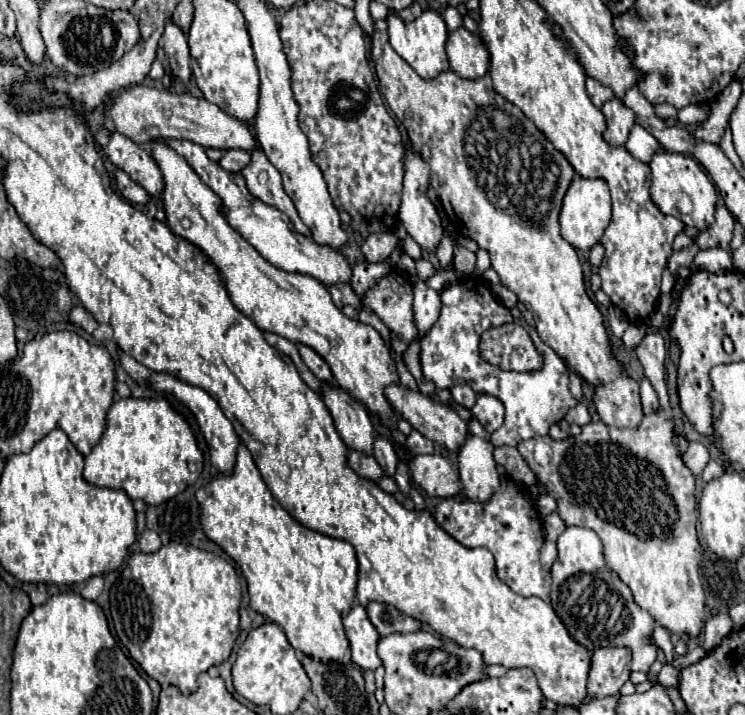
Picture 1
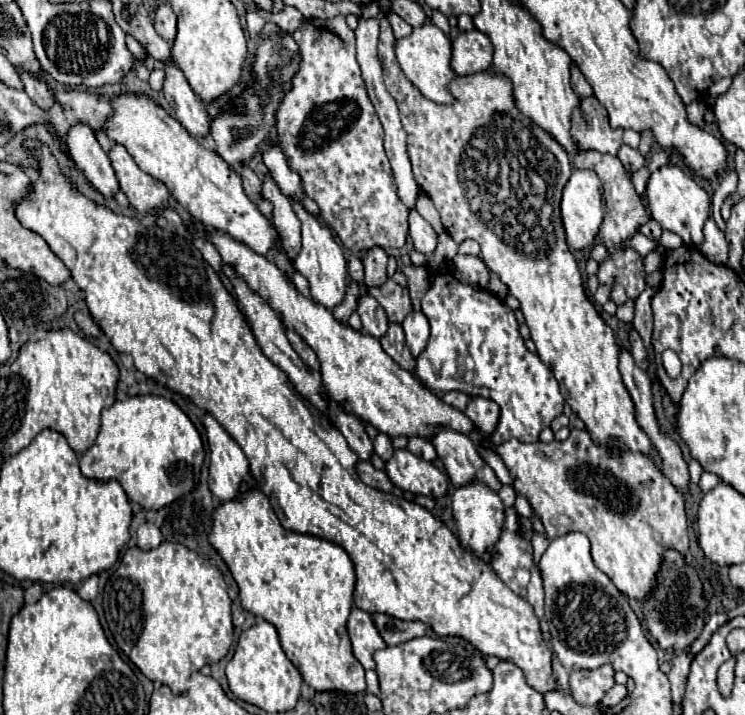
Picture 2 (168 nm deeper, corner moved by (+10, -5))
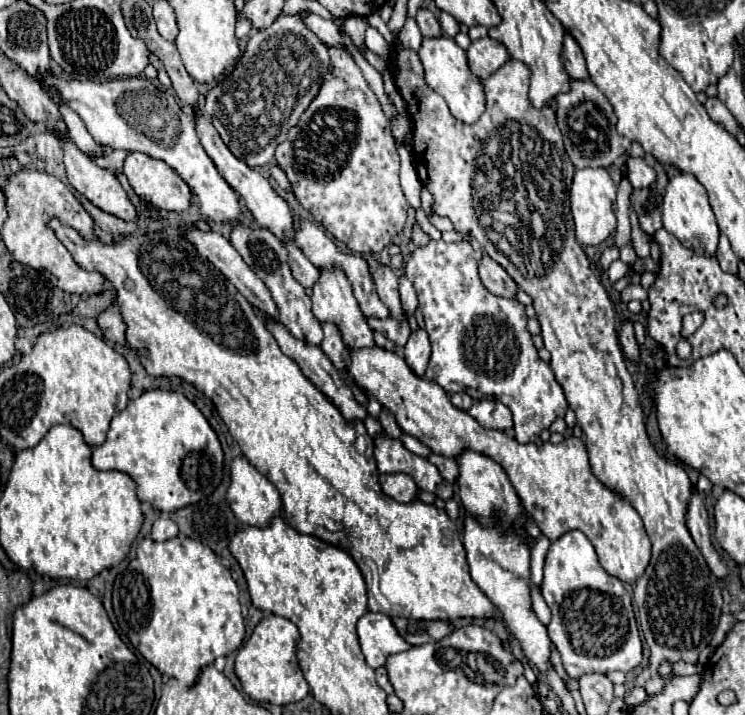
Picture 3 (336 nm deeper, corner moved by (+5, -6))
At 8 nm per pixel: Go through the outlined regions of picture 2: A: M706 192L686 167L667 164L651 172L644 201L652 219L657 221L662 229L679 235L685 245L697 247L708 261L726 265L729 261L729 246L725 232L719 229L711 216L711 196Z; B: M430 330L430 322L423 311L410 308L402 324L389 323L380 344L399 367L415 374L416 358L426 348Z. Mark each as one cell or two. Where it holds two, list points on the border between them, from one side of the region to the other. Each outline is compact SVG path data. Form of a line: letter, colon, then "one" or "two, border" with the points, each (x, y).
A: two, border (710, 215), (703, 225), (703, 238), (697, 246)
B: two, border (401, 324), (405, 344), (415, 358)

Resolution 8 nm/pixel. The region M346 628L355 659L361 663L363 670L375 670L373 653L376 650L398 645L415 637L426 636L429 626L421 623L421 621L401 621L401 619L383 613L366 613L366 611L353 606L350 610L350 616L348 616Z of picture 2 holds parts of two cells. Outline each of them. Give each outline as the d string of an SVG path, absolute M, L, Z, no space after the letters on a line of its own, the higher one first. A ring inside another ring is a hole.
M353 606L346 628L355 659L361 663L363 670L375 670L373 653L387 646L378 634L371 614Z
M383 613L371 614L372 621L386 646L394 646L415 637L426 636L429 626L421 621L401 621Z

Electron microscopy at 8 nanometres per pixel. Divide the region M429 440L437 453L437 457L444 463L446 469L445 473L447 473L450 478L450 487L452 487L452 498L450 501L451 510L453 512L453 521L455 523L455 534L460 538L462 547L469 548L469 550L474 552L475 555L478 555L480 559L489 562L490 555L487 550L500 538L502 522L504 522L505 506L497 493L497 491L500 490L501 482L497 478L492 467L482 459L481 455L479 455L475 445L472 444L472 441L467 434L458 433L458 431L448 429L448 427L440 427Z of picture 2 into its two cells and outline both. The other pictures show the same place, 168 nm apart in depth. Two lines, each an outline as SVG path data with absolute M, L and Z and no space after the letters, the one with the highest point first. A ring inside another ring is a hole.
M440 427L430 438L437 457L444 463L445 473L450 478L450 487L467 485L479 479L493 491L499 491L501 482L492 467L482 459L471 439L448 427Z
M474 479L467 485L452 488L451 497L455 534L460 538L460 544L462 547L469 548L480 559L489 562L490 555L487 550L500 538L502 522L504 522L504 503L496 491L479 479Z

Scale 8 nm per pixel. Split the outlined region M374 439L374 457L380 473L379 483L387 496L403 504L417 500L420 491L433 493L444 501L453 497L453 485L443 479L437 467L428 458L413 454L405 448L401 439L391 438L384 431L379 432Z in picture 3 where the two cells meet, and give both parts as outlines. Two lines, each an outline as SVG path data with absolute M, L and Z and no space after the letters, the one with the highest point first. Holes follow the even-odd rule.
M384 431L374 437L374 457L380 474L408 474L420 491L433 493L444 501L453 497L453 485L446 482L428 458L421 458L405 448L401 439L391 438Z
M380 474L379 483L387 496L399 503L409 504L418 499L420 488L408 474Z

